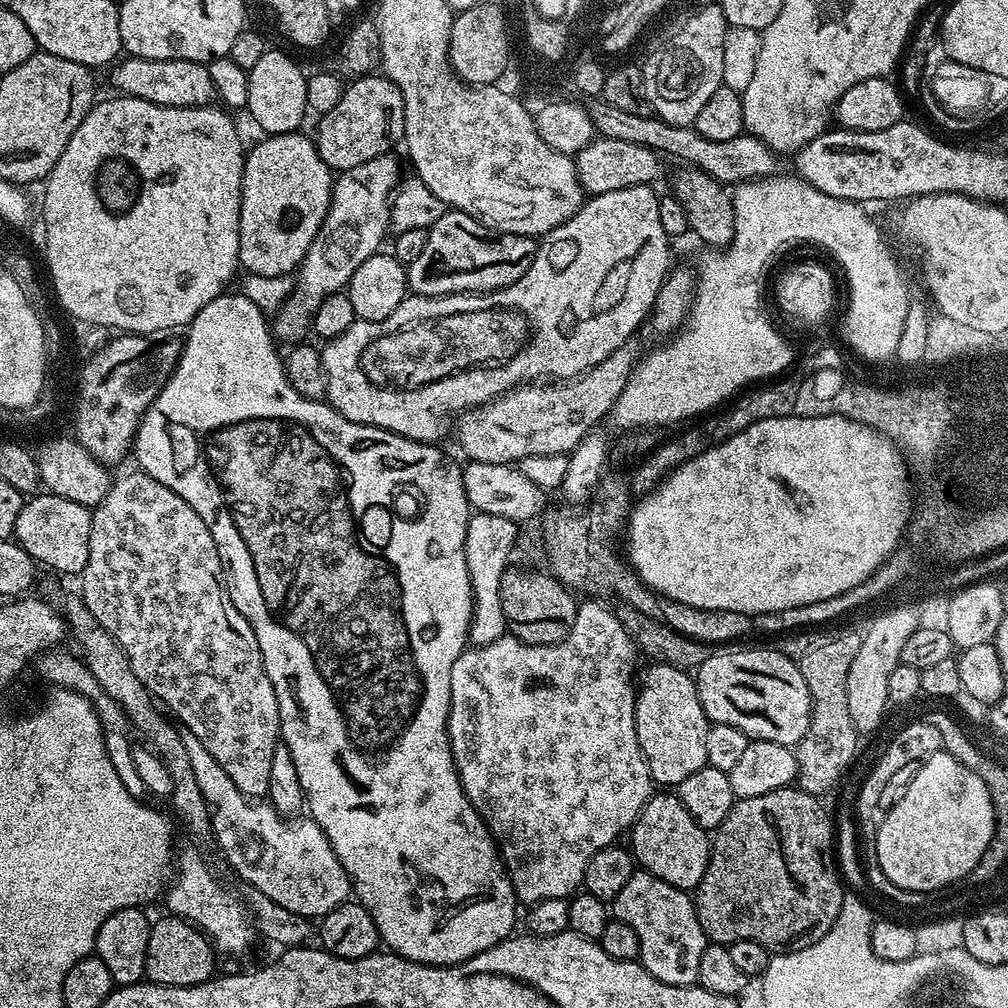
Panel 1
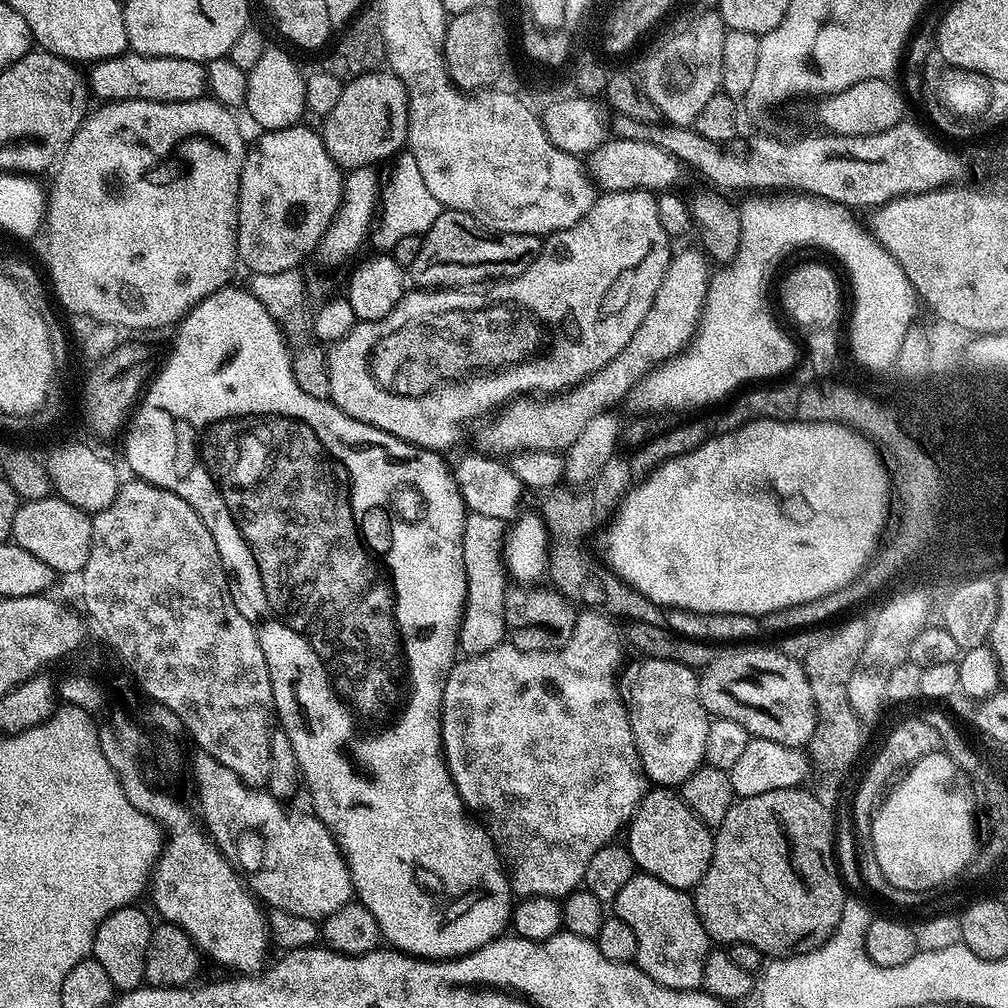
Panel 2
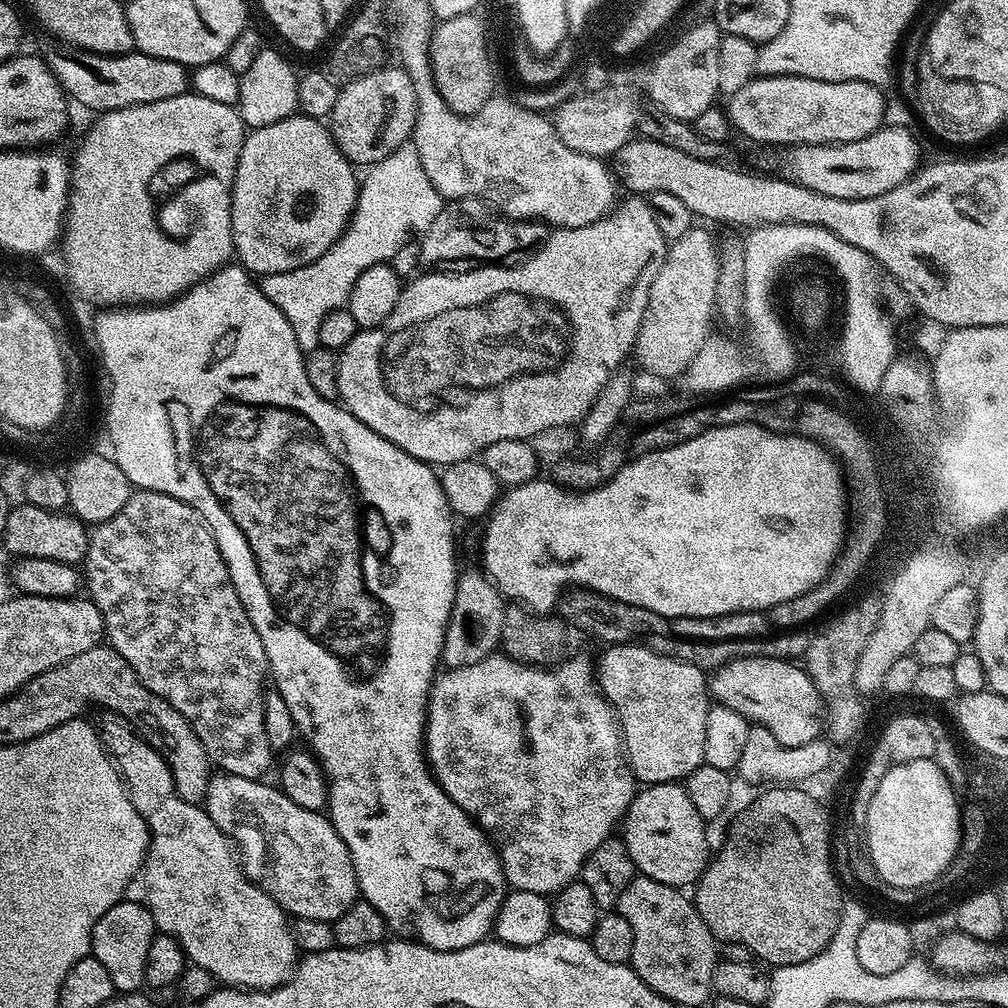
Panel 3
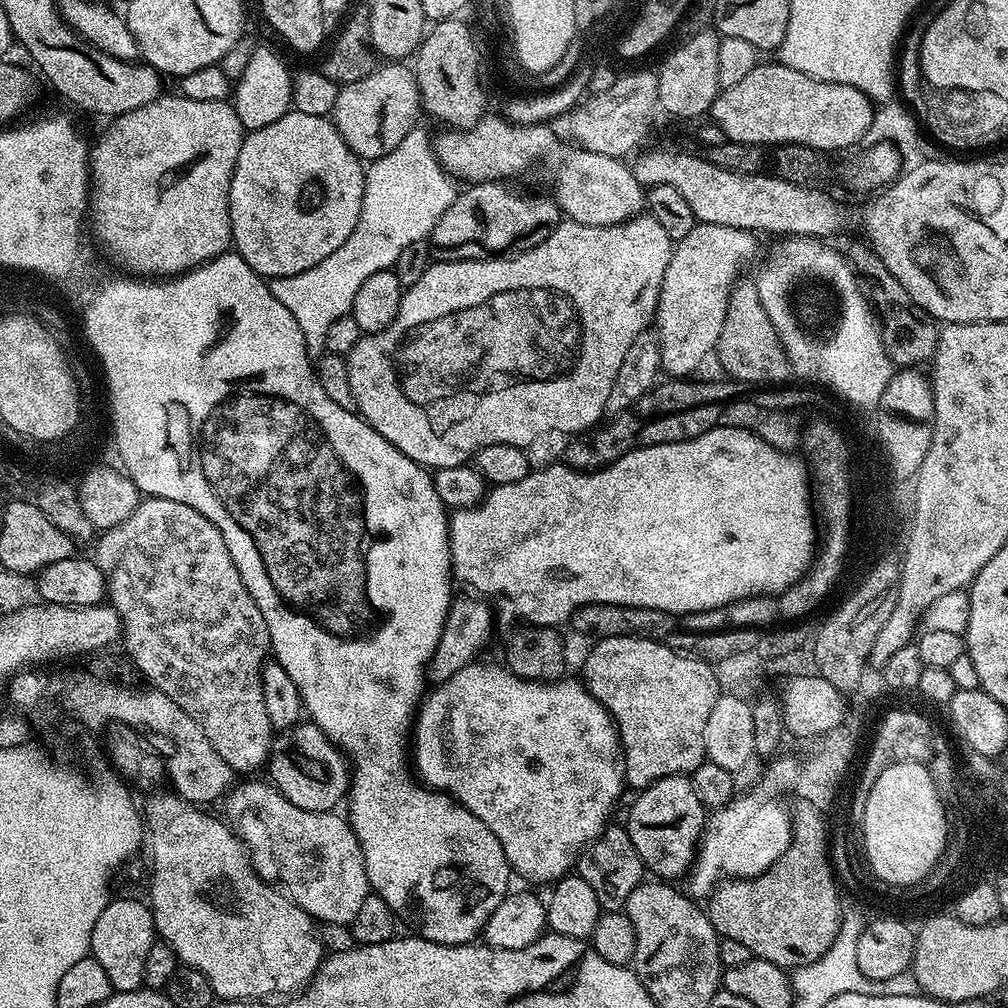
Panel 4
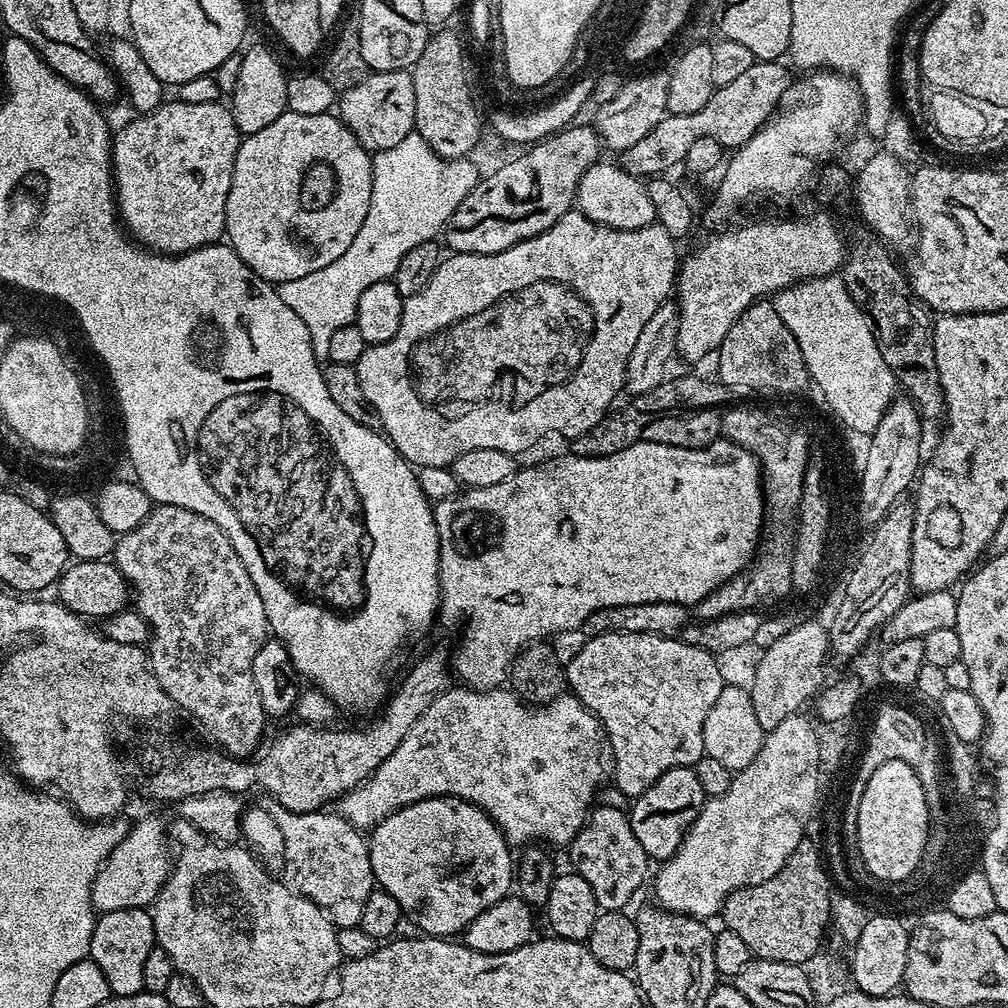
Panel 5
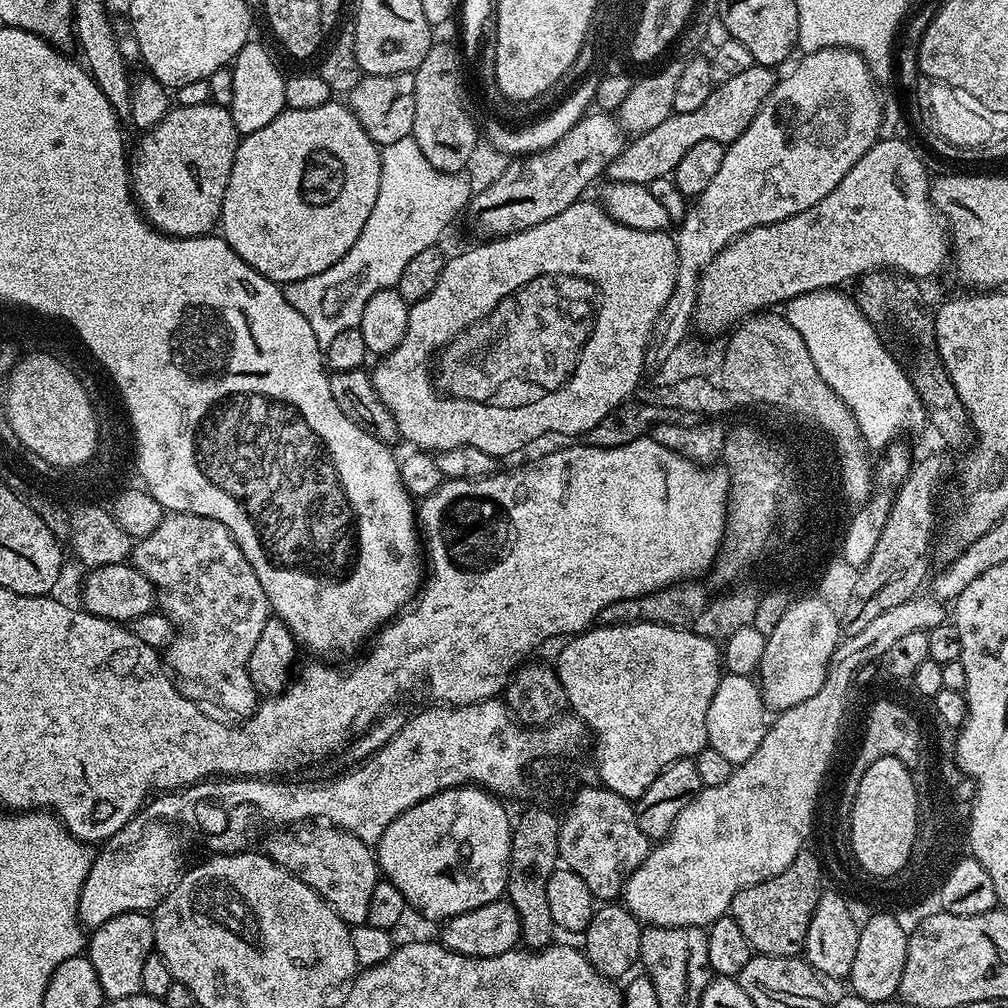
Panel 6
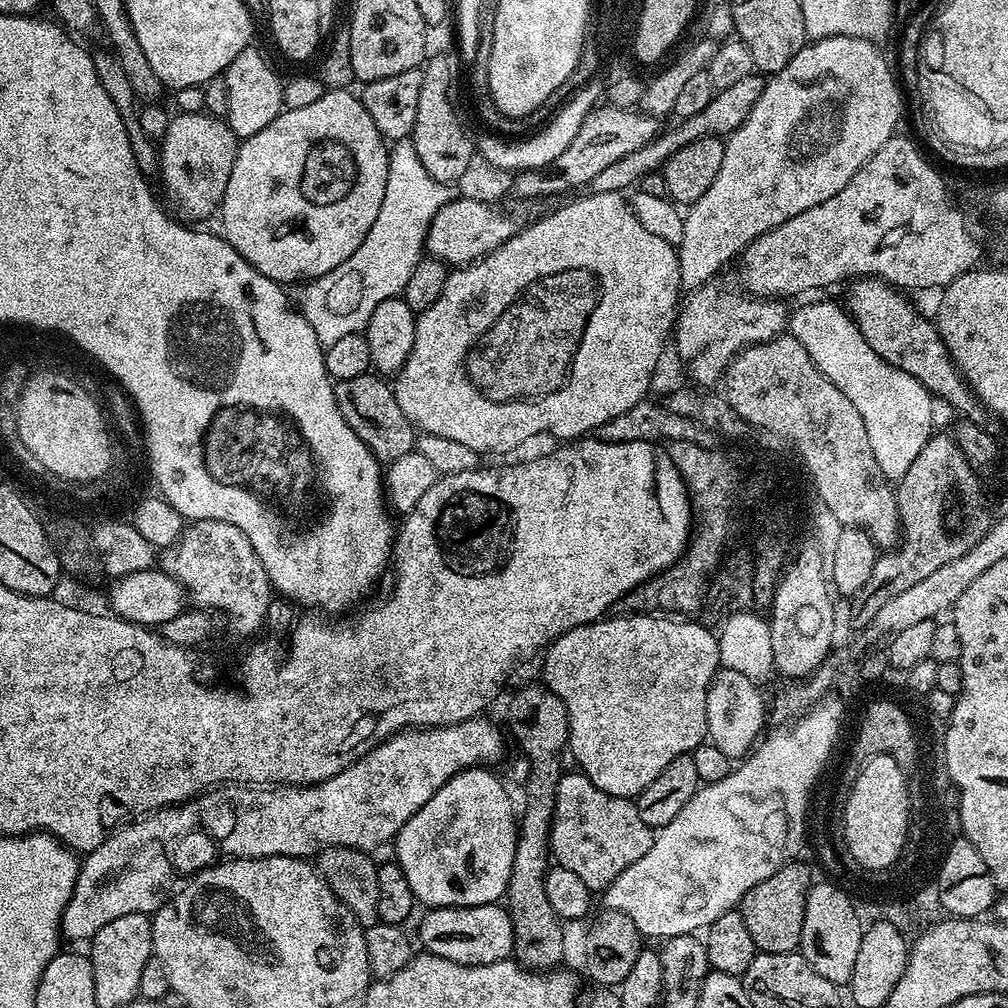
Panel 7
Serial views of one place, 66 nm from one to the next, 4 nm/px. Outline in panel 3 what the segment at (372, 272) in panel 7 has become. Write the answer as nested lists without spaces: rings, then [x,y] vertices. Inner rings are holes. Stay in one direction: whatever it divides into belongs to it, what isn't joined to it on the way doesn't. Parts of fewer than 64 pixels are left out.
[[[409,142],[394,154],[386,154],[382,162],[371,165],[363,173],[362,183],[358,188],[356,210],[344,233],[338,241],[338,252],[344,257],[336,268],[336,248],[326,250],[322,258],[310,262],[306,266],[298,266],[294,270],[286,270],[282,274],[259,277],[258,287],[282,314],[286,314],[286,322],[294,326],[294,338],[298,338],[301,352],[307,354],[320,347],[318,328],[326,314],[345,307],[350,298],[350,290],[354,290],[354,282],[358,282],[358,265],[386,264],[402,250],[402,246],[413,243],[423,237],[425,230],[438,218],[442,207],[439,190],[426,176],[422,168],[422,158],[418,158],[418,150]],[[356,248],[357,264],[348,255]]]

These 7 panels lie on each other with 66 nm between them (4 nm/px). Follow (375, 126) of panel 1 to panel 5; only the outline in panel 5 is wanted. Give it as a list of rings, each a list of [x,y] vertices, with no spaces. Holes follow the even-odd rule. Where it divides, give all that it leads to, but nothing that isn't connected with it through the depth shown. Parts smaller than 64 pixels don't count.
[[[369,71],[358,86],[350,86],[350,90],[339,93],[338,115],[362,142],[362,146],[375,154],[382,150],[390,150],[390,146],[398,146],[406,134],[415,129],[414,82],[411,71],[373,72]]]

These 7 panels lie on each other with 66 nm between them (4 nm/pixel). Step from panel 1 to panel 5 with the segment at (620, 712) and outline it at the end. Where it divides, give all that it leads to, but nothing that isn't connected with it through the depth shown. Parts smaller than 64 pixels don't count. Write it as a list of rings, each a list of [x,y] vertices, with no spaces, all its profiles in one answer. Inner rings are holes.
[[[453,686],[438,698],[434,698],[434,702],[430,702],[426,714],[422,714],[422,718],[418,718],[418,722],[414,722],[414,726],[410,726],[410,734],[406,734],[406,738],[402,738],[398,750],[394,750],[394,754],[390,754],[390,758],[386,758],[386,762],[382,762],[382,766],[378,766],[375,774],[368,777],[364,783],[358,785],[354,790],[347,792],[345,796],[340,797],[338,812],[345,820],[349,820],[355,828],[371,830],[388,813],[397,812],[398,809],[405,808],[407,804],[413,804],[419,800],[428,800],[431,796],[455,796],[482,809],[500,827],[500,831],[503,832],[504,839],[508,841],[509,845],[528,846],[533,842],[543,842],[548,846],[553,846],[552,844],[567,846],[580,833],[580,827],[588,819],[588,814],[594,807],[592,799],[595,798],[596,791],[599,790],[604,776],[606,780],[609,775],[611,762],[612,749],[608,746],[608,737],[604,734],[600,719],[574,695],[565,694],[557,700],[550,701],[549,704],[532,707],[525,704],[515,692],[504,686],[486,689]]]

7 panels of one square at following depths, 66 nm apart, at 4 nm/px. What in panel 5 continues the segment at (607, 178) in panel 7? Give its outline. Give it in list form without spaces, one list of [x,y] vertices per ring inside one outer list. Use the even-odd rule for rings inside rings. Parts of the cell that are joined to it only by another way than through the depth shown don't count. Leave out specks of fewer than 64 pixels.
[[[756,60],[739,78],[726,86],[713,91],[710,102],[702,106],[702,110],[694,110],[694,114],[669,114],[650,130],[640,141],[634,142],[625,152],[619,153],[618,163],[630,175],[651,178],[671,173],[671,168],[683,165],[686,154],[690,154],[690,145],[697,138],[714,138],[726,150],[735,150],[750,138],[779,109],[782,101],[789,95],[794,80],[788,77],[783,63],[775,60]]]

